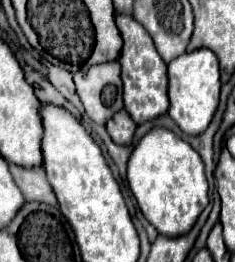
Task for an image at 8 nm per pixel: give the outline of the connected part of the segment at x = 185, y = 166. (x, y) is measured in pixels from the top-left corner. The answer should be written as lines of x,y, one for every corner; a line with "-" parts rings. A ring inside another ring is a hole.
165,128
151,130
135,144
127,166
127,180
143,216
159,234
169,238
187,234
209,204
209,182
201,156
185,140

